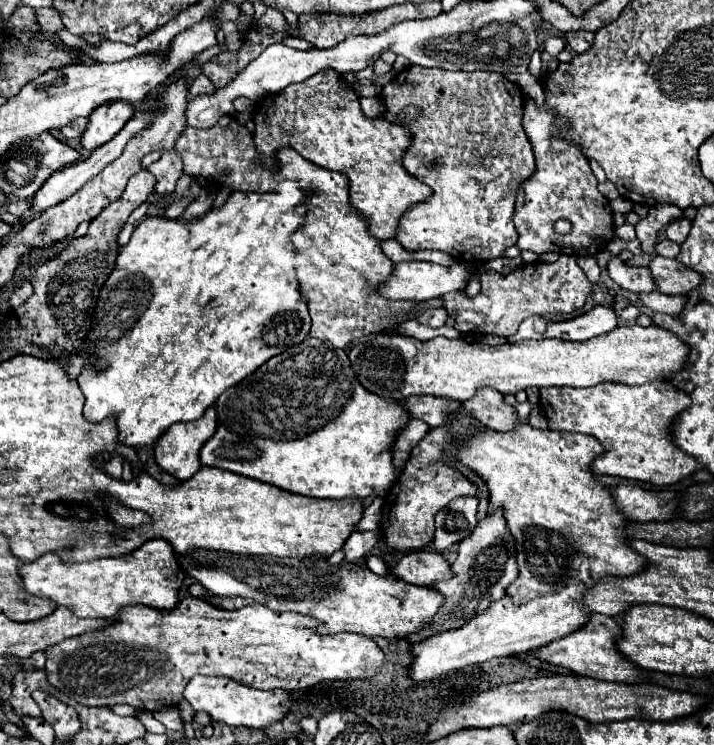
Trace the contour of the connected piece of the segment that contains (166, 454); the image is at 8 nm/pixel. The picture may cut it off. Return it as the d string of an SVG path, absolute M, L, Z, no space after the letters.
M209 407L203 417L189 423L171 425L157 441L155 459L161 469L175 479L185 481L201 469L199 451L217 429L215 407Z

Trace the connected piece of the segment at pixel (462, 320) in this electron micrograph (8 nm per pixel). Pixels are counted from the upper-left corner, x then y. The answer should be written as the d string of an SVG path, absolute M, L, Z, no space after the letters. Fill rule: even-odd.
M561 255L555 263L531 263L523 265L509 275L501 275L495 271L485 271L481 275L481 291L475 297L465 297L465 293L447 293L445 309L447 313L455 313L455 329L461 333L477 333L477 335L501 335L509 337L521 325L521 321L529 315L553 317L567 315L579 311L593 283L587 279L583 269L577 265L573 255Z

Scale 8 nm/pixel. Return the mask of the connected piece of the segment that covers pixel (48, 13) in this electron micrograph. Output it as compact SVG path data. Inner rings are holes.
M53 7L37 9L37 11L35 11L35 15L37 15L37 21L39 21L39 25L41 25L41 29L43 29L43 33L45 33L47 37L53 37L53 33L55 33L55 31L63 29L61 17L59 17L59 13L55 13L55 9L53 9Z

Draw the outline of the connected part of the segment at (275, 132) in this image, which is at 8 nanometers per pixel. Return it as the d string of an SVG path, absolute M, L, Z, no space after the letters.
M323 71L317 73L315 77L309 77L307 81L289 85L287 89L261 99L251 113L255 121L255 149L259 153L257 165L263 165L271 171L277 171L277 151L283 147L295 149L301 157L307 161L331 169L331 171L341 171L349 177L349 191L351 191L351 205L369 221L369 233L381 241L385 239L395 239L397 225L401 215L415 203L427 201L431 197L431 189L415 179L403 165L403 155L411 147L411 131L405 125L395 125L389 123L387 119L369 119L363 115L359 107L359 95L345 83L345 79L339 73Z

